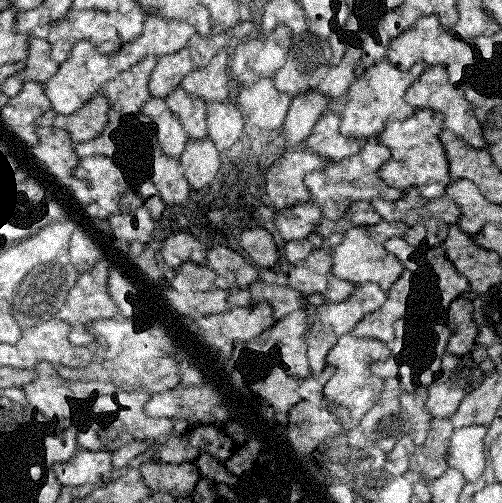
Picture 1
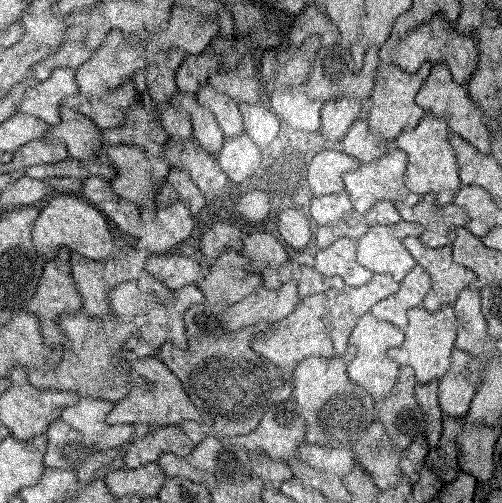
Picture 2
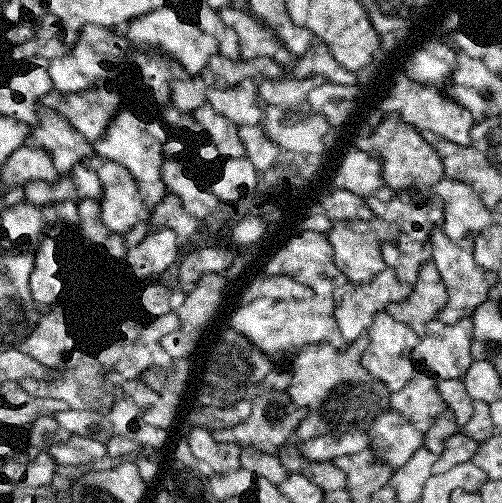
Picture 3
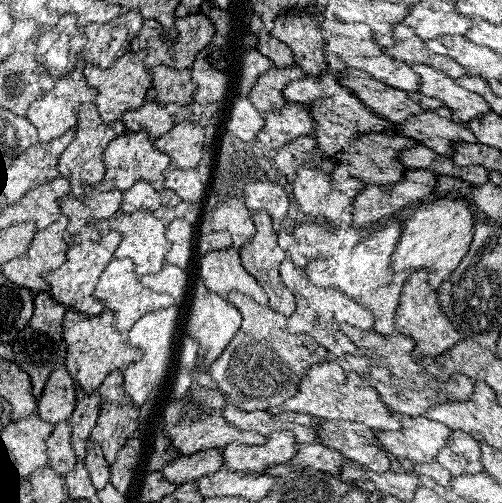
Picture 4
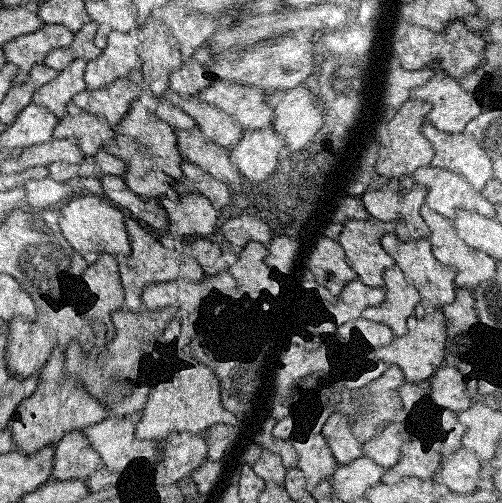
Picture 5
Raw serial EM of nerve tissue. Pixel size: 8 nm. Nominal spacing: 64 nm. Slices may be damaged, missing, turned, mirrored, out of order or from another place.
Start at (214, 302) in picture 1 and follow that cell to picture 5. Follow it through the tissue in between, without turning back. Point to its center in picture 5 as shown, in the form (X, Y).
(258, 281)

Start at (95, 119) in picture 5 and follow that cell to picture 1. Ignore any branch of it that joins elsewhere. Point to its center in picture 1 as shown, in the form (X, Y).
(55, 151)

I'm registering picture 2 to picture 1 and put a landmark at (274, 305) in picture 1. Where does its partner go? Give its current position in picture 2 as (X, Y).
(301, 288)

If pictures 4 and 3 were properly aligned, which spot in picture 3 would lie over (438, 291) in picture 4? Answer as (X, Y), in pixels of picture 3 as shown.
(41, 316)

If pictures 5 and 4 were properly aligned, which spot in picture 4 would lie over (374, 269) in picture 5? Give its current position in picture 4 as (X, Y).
(142, 256)

